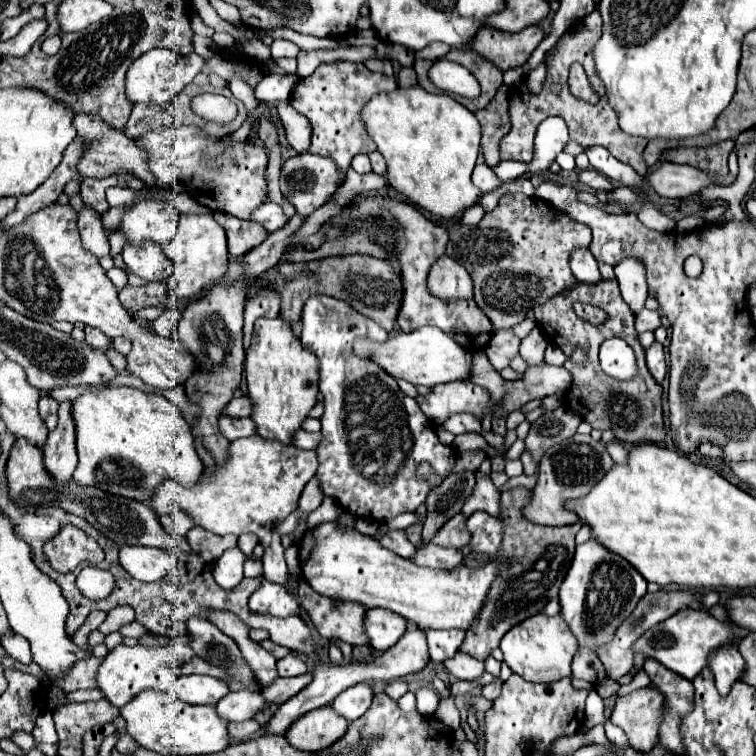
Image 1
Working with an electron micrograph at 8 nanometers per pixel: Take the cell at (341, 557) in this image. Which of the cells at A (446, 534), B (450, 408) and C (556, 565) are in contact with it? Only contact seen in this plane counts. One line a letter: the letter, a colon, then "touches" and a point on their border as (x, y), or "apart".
A: apart
B: apart
C: touches (490, 588)

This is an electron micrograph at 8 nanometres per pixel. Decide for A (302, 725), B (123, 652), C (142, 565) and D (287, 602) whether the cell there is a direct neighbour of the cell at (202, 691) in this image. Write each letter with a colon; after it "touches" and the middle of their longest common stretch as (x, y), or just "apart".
A: apart
B: touches (175, 681)
C: apart
D: apart

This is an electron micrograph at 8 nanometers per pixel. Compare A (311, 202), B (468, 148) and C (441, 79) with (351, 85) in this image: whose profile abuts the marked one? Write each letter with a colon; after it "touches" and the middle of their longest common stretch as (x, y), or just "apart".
A: touches (328, 157)
B: touches (364, 121)
C: apart

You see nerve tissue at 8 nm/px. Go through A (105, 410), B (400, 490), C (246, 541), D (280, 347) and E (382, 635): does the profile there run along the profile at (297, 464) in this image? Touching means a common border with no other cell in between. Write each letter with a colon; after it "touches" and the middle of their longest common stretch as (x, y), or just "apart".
A: touches (176, 481)
B: touches (318, 462)
C: touches (252, 533)
D: touches (273, 440)
E: apart

